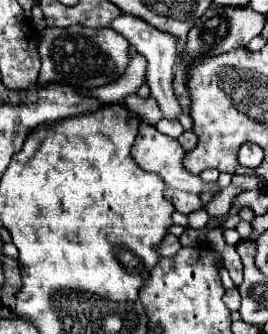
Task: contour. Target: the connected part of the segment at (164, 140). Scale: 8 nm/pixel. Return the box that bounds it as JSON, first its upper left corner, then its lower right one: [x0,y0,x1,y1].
[131,119,217,193]

